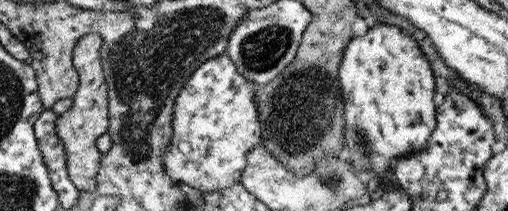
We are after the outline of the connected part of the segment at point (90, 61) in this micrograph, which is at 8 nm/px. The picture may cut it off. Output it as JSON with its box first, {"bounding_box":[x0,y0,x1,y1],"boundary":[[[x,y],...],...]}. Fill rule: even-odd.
{"bounding_box":[55,33,110,191],"boundary":[[[90,33],[87,36],[80,37],[74,47],[74,66],[78,70],[79,87],[78,91],[71,98],[72,104],[67,111],[57,115],[55,119],[55,134],[58,136],[59,143],[63,145],[65,157],[67,158],[68,180],[78,191],[94,191],[96,182],[96,171],[98,171],[98,161],[100,153],[94,147],[94,139],[102,133],[106,133],[110,118],[108,111],[110,109],[110,95],[107,93],[107,87],[100,67],[98,48],[102,41],[96,33]]]}

